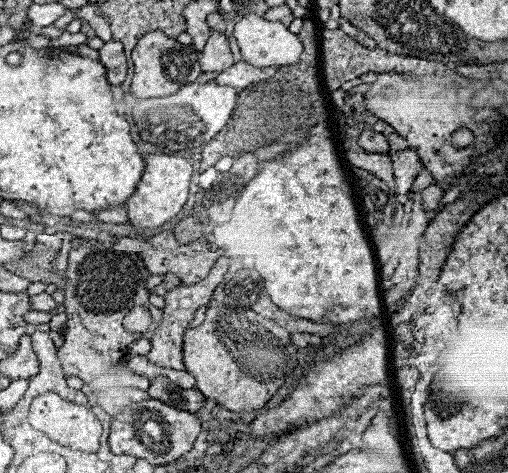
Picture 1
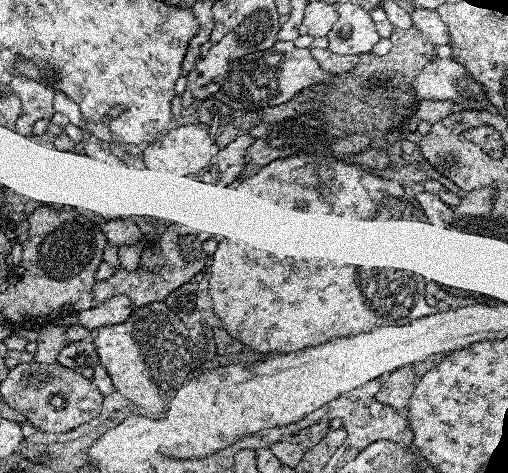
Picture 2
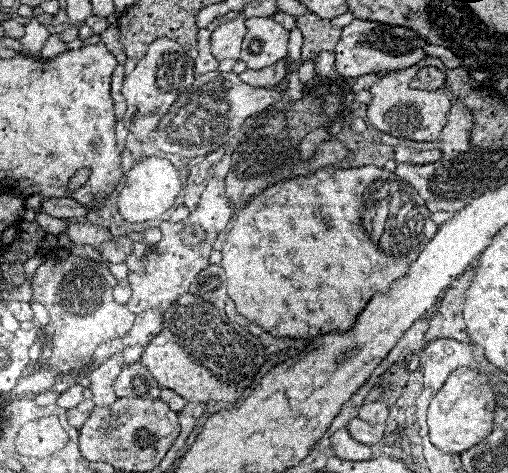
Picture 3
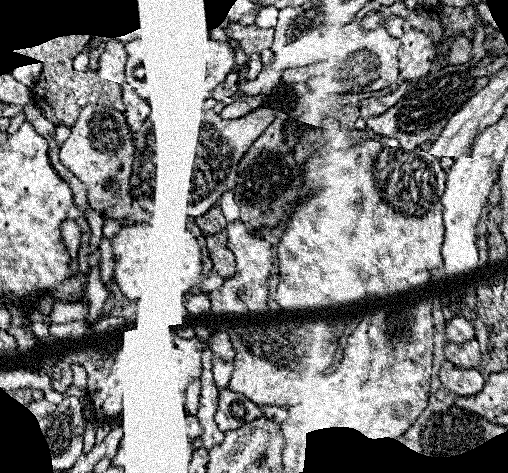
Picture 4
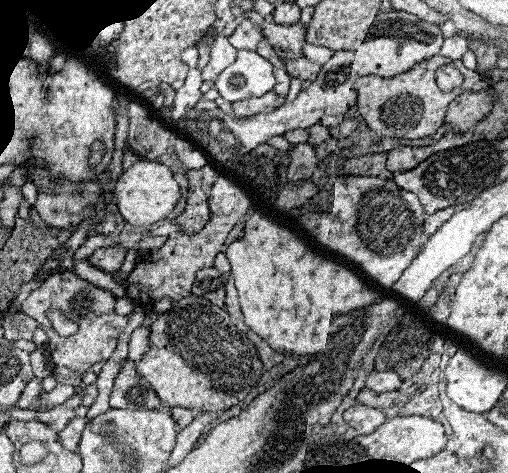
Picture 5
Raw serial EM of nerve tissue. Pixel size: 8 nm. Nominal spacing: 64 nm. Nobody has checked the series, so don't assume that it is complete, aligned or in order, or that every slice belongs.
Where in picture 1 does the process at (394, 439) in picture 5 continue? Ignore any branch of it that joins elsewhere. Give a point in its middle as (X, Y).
(353, 465)

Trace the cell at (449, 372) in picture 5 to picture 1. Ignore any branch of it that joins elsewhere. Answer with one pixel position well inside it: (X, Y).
(466, 405)

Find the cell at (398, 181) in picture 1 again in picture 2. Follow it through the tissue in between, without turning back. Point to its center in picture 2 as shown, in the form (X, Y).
(479, 202)

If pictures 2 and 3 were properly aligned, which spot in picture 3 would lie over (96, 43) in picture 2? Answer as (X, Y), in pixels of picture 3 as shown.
(29, 131)

